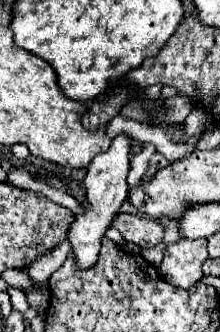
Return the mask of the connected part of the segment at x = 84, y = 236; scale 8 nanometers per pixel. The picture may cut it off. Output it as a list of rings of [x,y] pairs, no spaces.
[[[117,135],[111,141],[111,147],[107,153],[99,153],[87,167],[85,175],[85,187],[87,187],[87,209],[83,215],[77,215],[71,229],[69,229],[69,241],[71,249],[75,251],[75,261],[79,267],[91,267],[97,261],[99,249],[101,249],[101,239],[105,237],[105,231],[109,229],[111,219],[117,215],[119,207],[127,199],[127,173],[129,173],[129,147],[133,139],[129,135]]]

